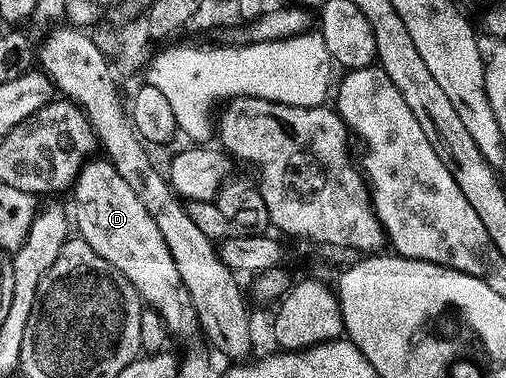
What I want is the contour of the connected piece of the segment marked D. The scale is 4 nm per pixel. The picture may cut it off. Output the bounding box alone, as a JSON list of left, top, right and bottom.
[73,158,201,340]

